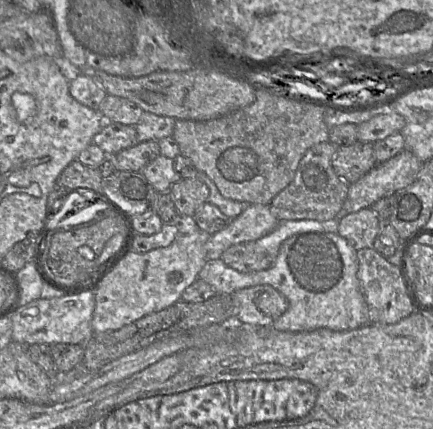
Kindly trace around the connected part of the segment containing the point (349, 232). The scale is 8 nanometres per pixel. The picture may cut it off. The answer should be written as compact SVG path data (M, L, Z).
M370 207L347 215L340 215L337 219L337 233L356 250L373 248L380 219Z

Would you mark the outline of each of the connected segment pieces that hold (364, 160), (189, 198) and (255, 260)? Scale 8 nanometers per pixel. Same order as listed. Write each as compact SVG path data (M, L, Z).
M360 142L338 147L332 159L335 173L346 183L352 184L368 173L376 164L373 143Z
M181 153L174 158L174 167L182 177L169 189L179 215L193 216L195 211L208 201L209 189L197 177L197 168L194 163Z
M254 242L232 245L222 253L220 259L227 266L244 273L265 270L272 264L272 259L258 251Z

